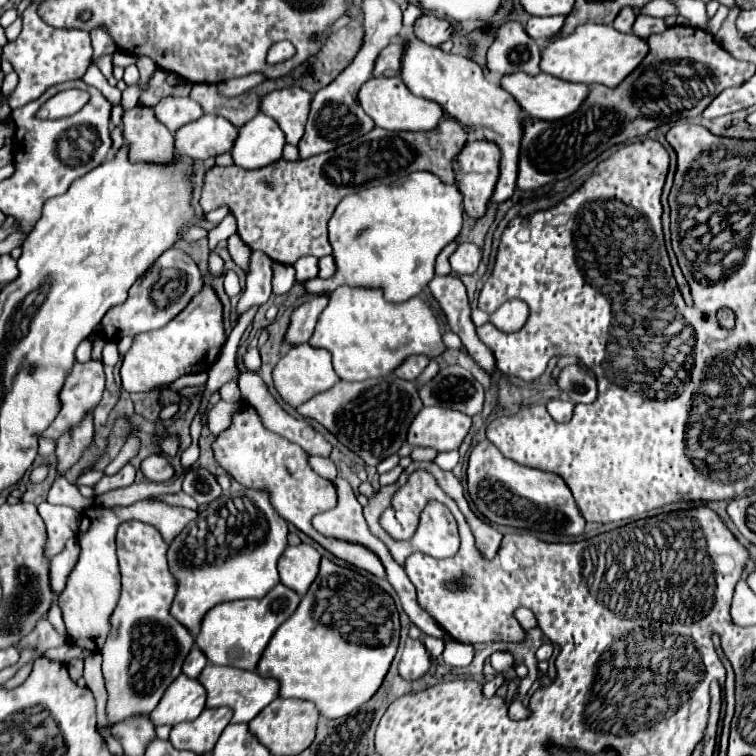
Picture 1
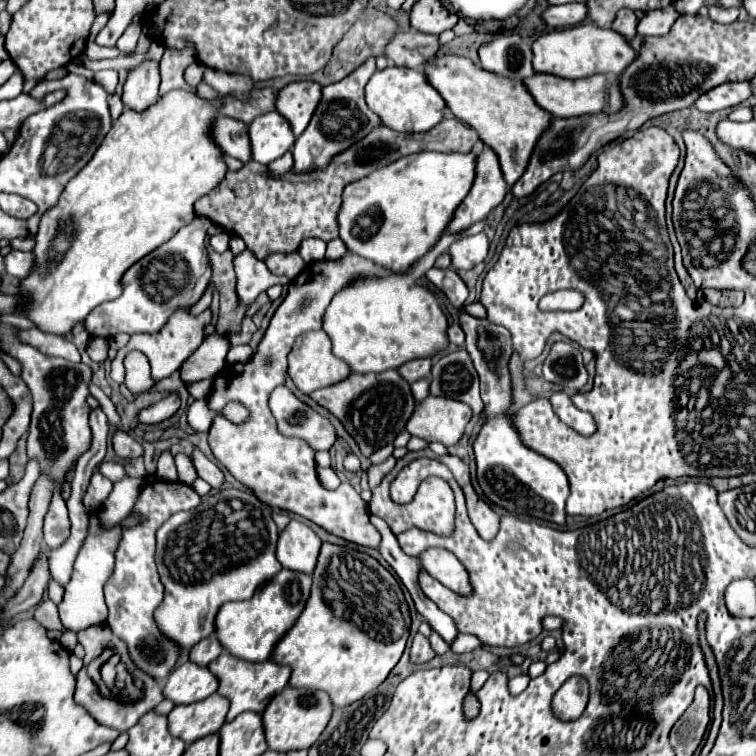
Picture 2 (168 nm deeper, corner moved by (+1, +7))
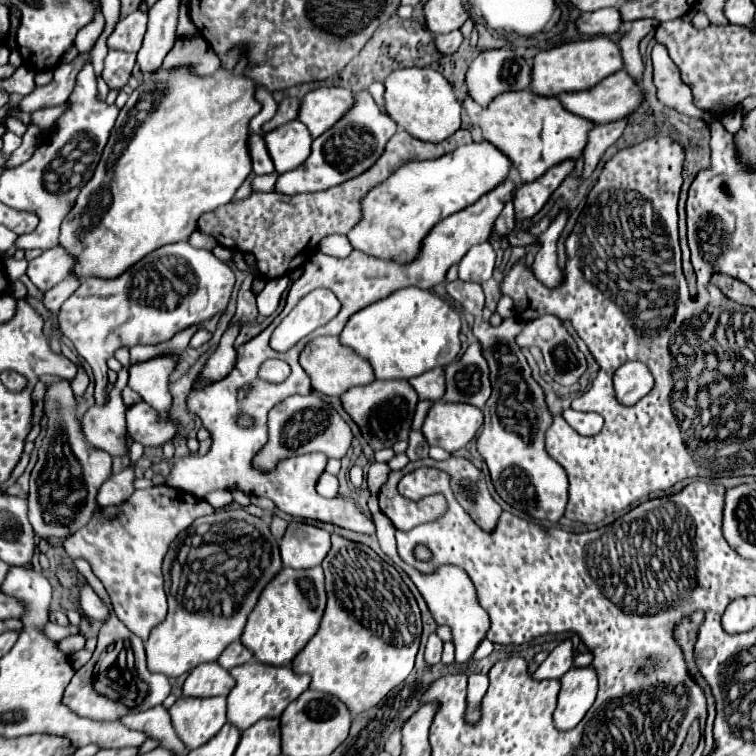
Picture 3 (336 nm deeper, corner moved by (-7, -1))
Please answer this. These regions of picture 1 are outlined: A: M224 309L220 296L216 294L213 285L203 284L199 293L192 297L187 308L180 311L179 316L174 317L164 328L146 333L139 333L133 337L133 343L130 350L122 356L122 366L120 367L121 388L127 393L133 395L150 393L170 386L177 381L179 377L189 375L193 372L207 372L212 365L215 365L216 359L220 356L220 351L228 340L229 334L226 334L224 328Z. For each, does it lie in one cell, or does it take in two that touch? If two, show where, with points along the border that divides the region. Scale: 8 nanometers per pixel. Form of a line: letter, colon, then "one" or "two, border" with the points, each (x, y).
A: one

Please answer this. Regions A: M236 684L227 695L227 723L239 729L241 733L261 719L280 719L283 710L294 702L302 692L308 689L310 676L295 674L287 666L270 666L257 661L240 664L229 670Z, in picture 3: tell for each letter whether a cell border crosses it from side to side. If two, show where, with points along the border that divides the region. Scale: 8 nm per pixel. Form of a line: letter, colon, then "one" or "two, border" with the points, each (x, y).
A: one

